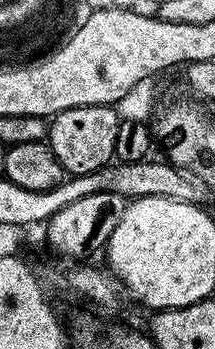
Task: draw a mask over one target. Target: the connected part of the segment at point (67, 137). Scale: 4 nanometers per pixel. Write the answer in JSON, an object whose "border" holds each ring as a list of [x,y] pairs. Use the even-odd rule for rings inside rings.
{"border":[[[84,105],[53,114],[48,122],[47,144],[66,174],[91,173],[114,160],[118,110],[107,105]]]}

